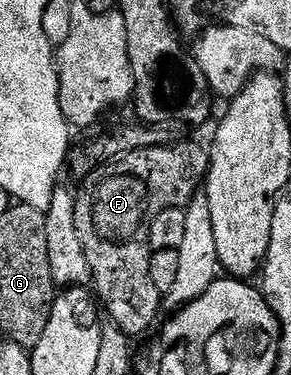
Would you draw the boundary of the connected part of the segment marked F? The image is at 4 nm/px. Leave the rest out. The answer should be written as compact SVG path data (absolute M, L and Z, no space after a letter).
M187 141L177 146L154 147L148 148L145 151L138 151L132 155L132 161L134 161L134 175L106 175L103 179L98 179L95 183L88 184L82 192L80 190L77 192L76 229L80 232L80 241L84 241L84 253L88 253L88 265L90 266L93 290L96 292L97 298L100 300L101 306L104 308L109 322L115 323L125 335L137 337L137 335L144 334L145 331L157 321L158 306L161 308L164 303L164 296L156 289L156 285L152 285L152 273L148 273L151 252L150 230L152 229L152 221L156 221L156 217L160 213L164 213L164 209L168 209L169 207L180 207L184 209L194 200L194 196L199 194L200 188L203 186L206 172L210 169L210 153L205 146L202 148L198 143Z

